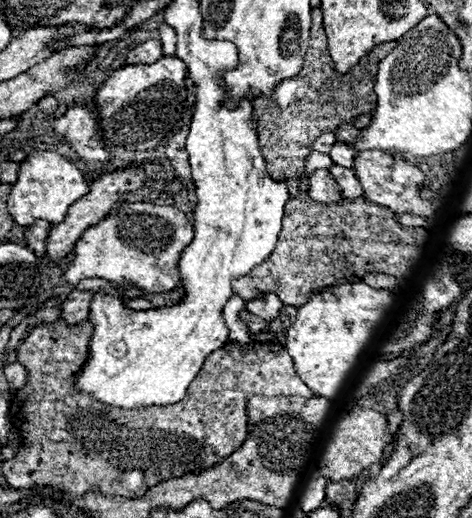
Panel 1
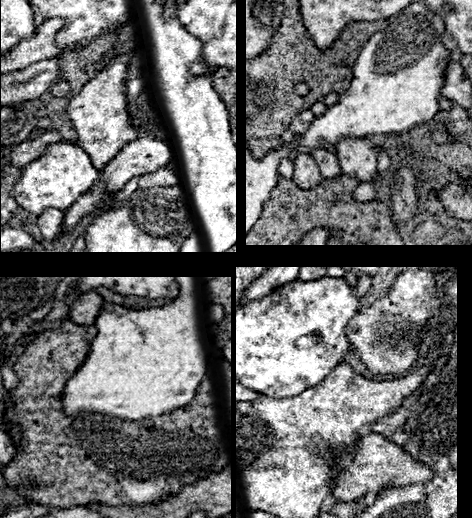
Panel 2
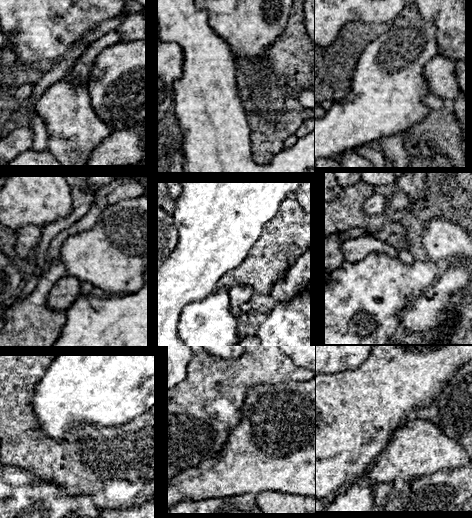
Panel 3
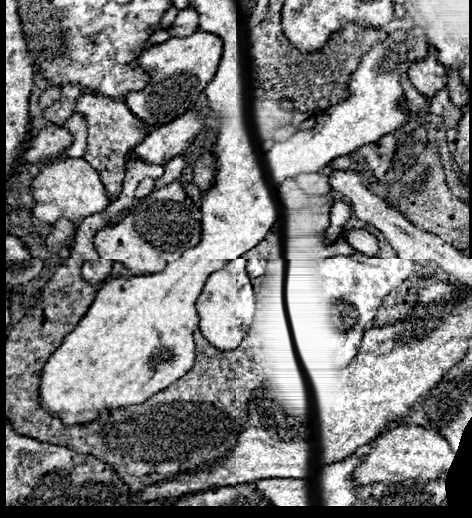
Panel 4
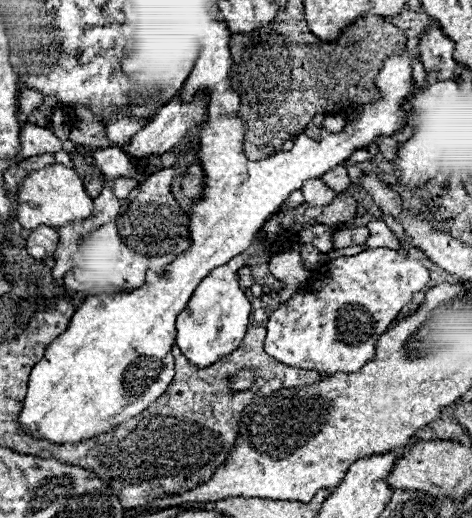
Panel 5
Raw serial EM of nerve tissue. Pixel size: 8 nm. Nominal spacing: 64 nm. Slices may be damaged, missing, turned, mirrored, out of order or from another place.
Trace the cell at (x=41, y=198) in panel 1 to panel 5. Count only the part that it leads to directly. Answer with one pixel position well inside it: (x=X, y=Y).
(x=55, y=196)

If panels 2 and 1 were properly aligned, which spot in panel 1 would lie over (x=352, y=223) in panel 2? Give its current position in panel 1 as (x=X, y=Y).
(x=387, y=248)

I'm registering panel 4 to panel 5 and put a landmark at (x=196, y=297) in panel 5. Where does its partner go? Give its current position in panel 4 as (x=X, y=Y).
(x=212, y=282)

